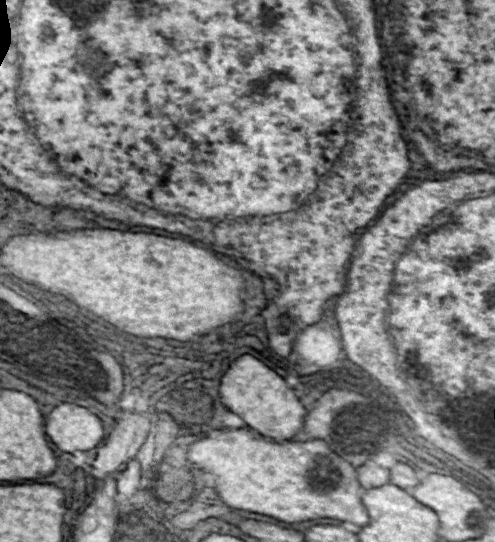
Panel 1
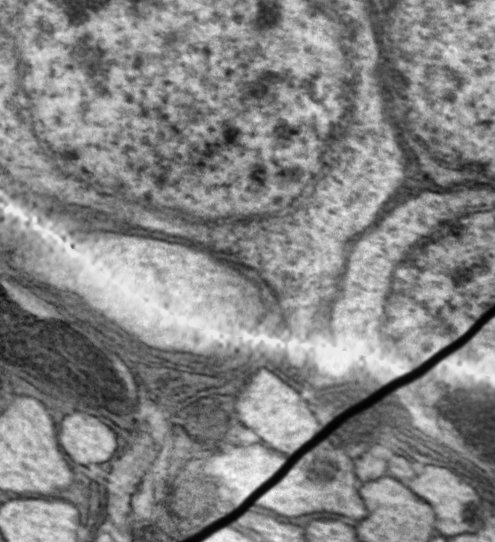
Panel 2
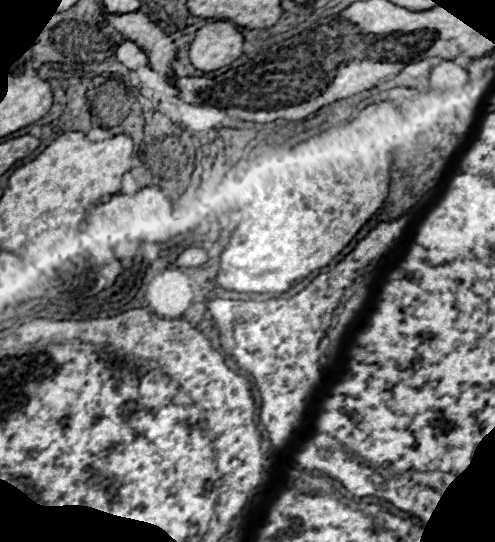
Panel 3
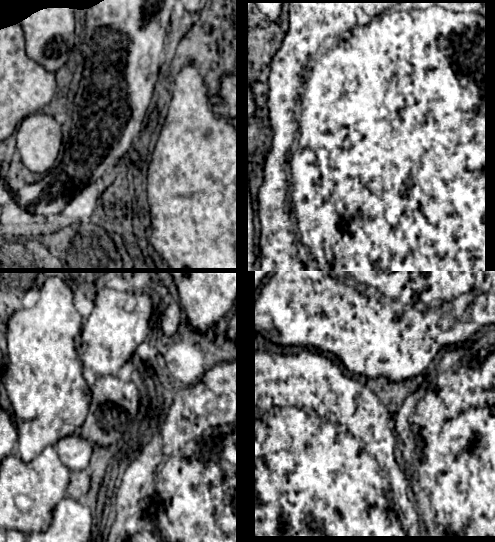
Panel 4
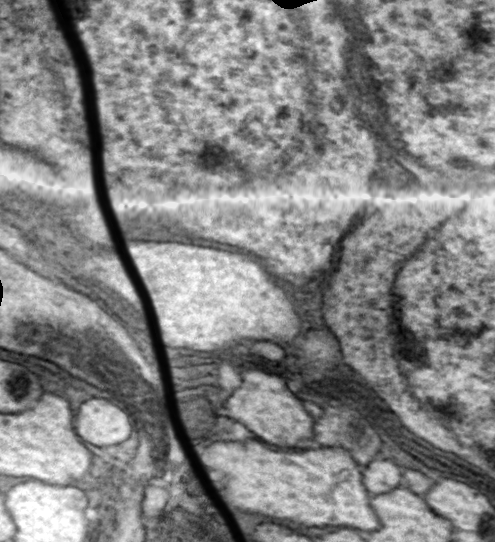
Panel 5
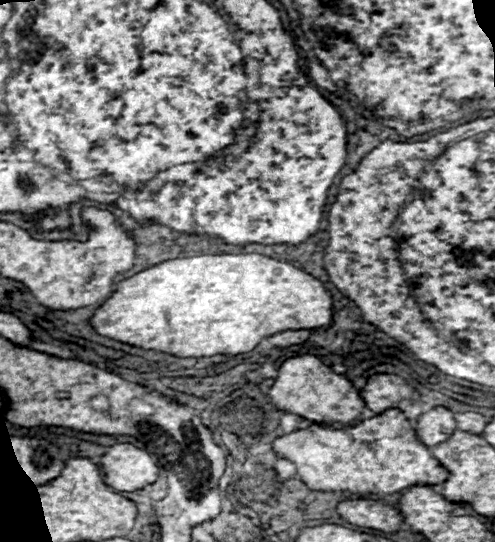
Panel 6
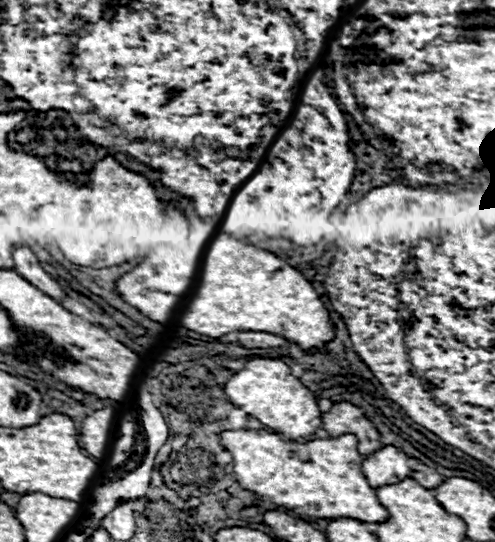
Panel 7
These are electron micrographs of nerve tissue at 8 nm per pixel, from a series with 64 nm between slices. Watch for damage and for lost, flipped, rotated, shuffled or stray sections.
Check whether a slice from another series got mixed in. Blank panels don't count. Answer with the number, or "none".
none

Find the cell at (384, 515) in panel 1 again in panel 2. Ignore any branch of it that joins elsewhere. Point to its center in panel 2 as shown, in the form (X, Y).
(398, 525)

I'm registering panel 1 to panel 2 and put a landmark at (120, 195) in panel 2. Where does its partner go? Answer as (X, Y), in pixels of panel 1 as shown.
(123, 194)

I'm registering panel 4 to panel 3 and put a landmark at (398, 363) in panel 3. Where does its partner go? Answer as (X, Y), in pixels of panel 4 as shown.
(421, 217)

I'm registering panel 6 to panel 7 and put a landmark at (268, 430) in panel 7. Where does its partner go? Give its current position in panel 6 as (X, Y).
(321, 425)

